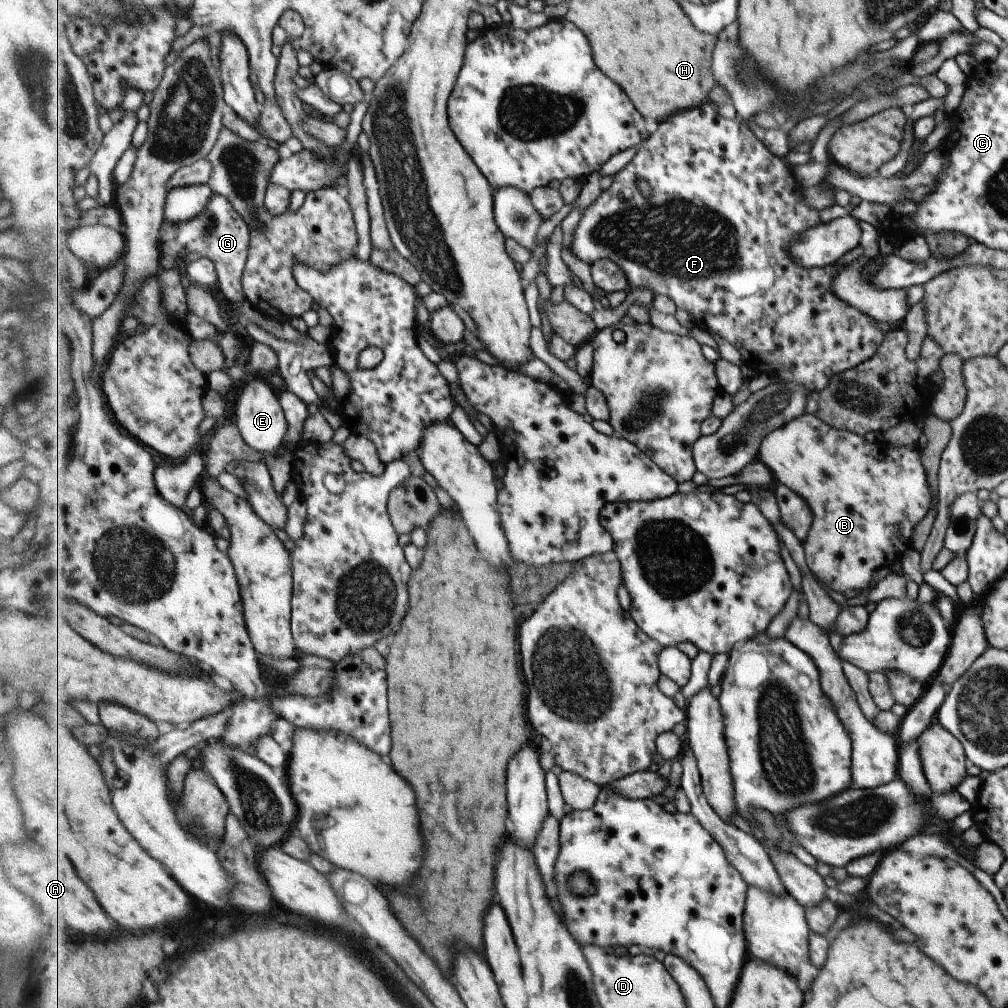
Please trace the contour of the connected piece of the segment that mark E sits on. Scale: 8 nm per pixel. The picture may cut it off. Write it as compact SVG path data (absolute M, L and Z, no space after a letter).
M252 379L241 389L241 394L235 403L236 423L243 440L256 451L262 453L280 453L285 444L285 436L289 429L285 410L273 392L273 388L260 379Z

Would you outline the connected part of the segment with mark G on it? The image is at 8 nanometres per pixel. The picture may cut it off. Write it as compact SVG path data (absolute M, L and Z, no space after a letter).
M214 194L210 204L199 217L189 222L179 222L177 225L163 222L159 238L160 263L163 269L184 268L185 270L185 266L189 264L185 261L186 257L190 253L199 254L201 258L212 259L215 262L219 274L218 285L227 300L231 303L246 300L242 278L250 253L250 226L235 210L234 204L223 194Z

